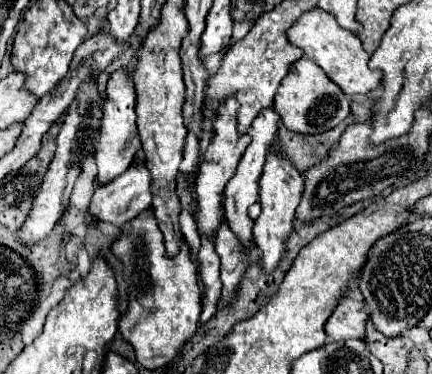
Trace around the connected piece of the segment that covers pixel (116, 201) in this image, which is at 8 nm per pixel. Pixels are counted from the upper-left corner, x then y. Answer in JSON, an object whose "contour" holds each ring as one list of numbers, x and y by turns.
{"contour":[[135,159,123,175,93,193,87,213,99,221,109,221,121,227,125,219,151,207,151,197,151,173,145,161]]}

